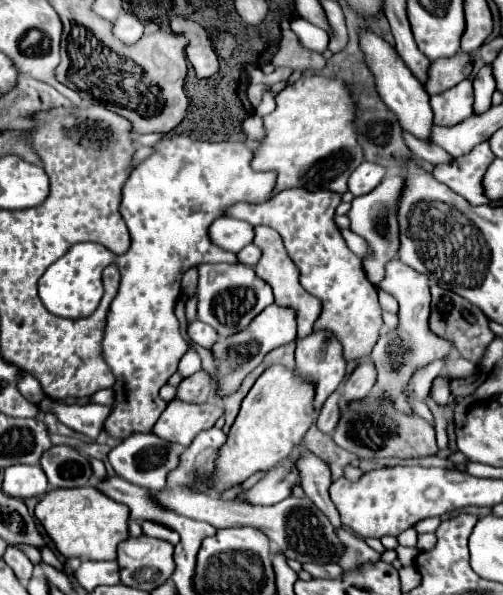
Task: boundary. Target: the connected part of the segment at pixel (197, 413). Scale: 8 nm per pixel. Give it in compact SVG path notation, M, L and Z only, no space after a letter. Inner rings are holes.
M185 135L163 139L157 143L157 153L139 163L123 189L121 215L129 227L129 250L116 256L103 245L79 243L39 279L39 297L45 307L53 315L79 319L93 313L103 297L103 269L110 264L121 269L121 287L111 303L103 337L103 357L111 371L117 371L115 391L119 389L113 413L105 421L105 429L113 437L125 439L133 433L151 431L169 443L187 447L223 415L221 405L215 401L193 405L173 399L167 405L159 397L159 389L177 371L181 357L189 349L175 317L183 273L201 263L239 263L235 253L211 243L209 225L239 201L259 205L275 195L277 173L257 173L251 169L251 161L253 149L242 142L193 141ZM51 277L59 277L59 281L55 283Z

